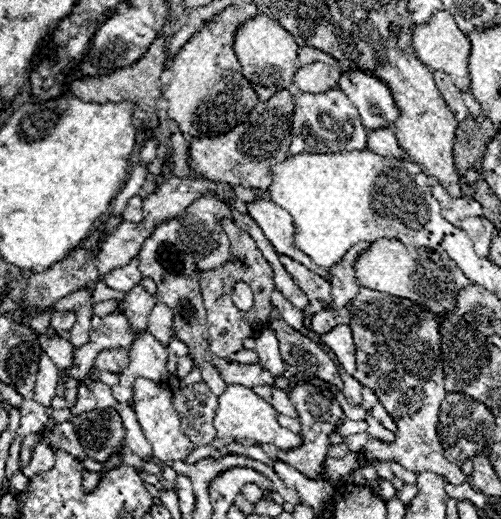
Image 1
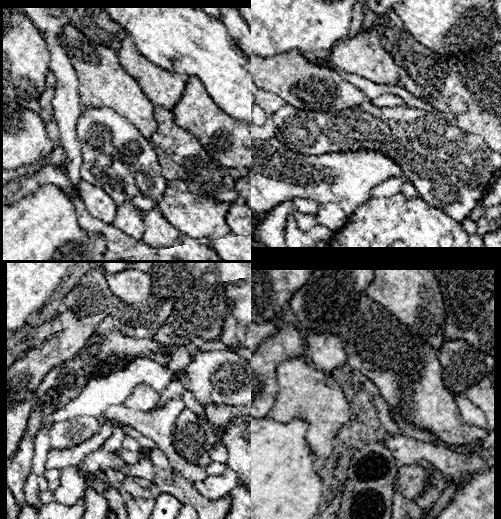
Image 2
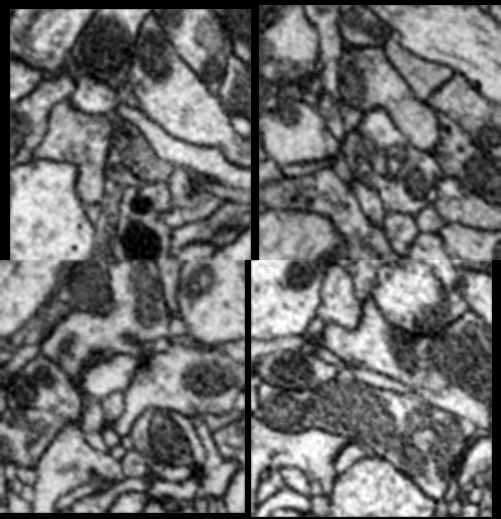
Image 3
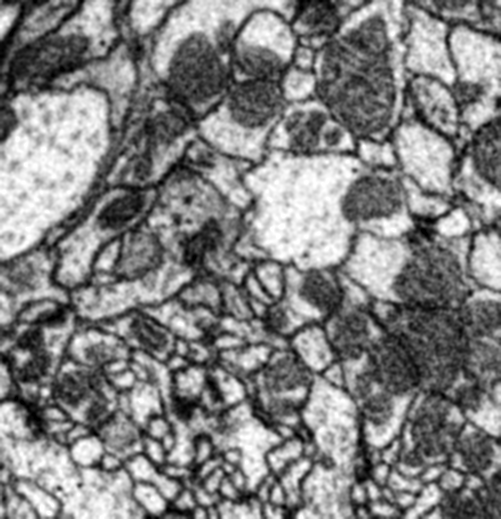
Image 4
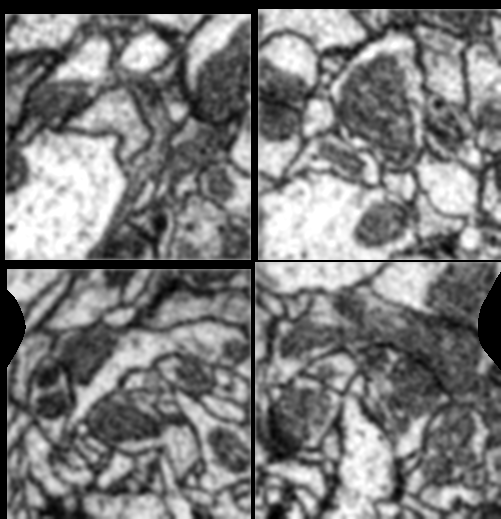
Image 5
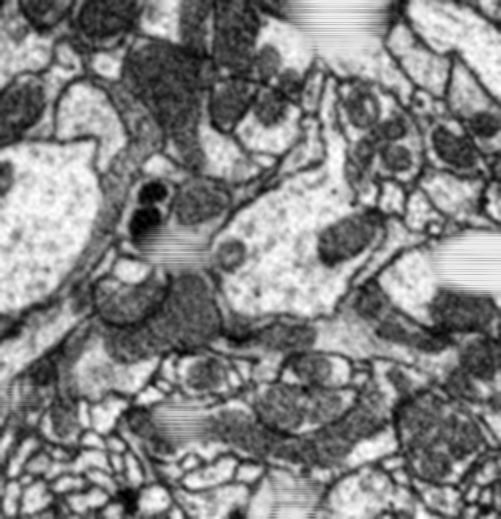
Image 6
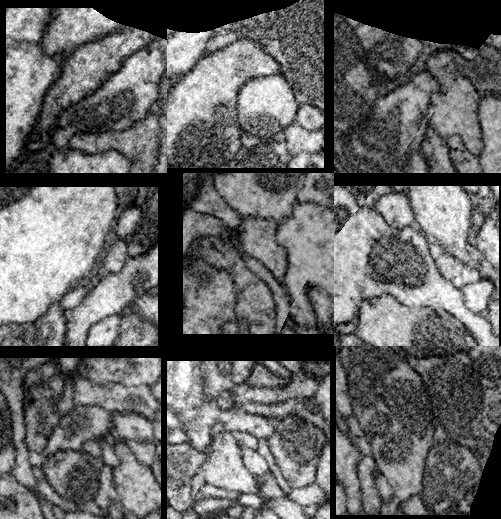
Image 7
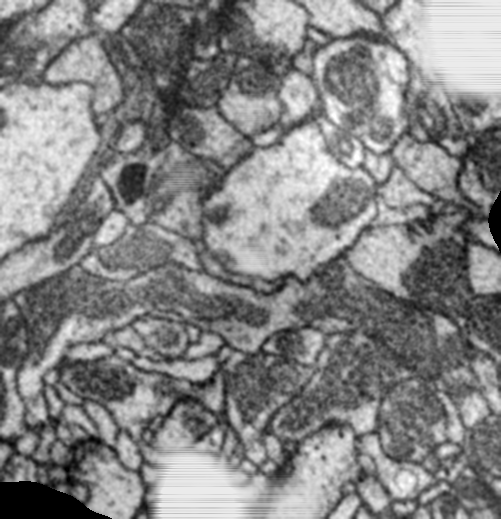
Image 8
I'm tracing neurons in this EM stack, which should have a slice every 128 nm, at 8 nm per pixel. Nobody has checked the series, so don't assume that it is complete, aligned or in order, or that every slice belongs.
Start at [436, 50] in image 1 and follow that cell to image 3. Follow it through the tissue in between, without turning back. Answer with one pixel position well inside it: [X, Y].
[425, 77]

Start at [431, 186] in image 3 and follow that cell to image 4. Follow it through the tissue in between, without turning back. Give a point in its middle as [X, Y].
[362, 75]

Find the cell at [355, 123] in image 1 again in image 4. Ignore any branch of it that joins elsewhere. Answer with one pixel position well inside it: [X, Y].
[307, 127]

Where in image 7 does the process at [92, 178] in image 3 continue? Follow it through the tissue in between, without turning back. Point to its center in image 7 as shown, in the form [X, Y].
[140, 142]

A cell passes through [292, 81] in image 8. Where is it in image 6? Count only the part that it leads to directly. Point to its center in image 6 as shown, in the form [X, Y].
[310, 151]

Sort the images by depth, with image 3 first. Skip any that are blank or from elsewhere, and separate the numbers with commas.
3, 2, 6, 8, 5, 4, 7, 1

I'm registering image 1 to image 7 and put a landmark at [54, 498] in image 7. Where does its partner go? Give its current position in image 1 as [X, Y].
[85, 447]

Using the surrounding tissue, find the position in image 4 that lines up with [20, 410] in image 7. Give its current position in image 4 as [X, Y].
[24, 340]

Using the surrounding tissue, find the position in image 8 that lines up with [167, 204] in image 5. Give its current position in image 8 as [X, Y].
[146, 153]

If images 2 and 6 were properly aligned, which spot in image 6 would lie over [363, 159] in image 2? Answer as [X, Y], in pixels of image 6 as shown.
[349, 436]

